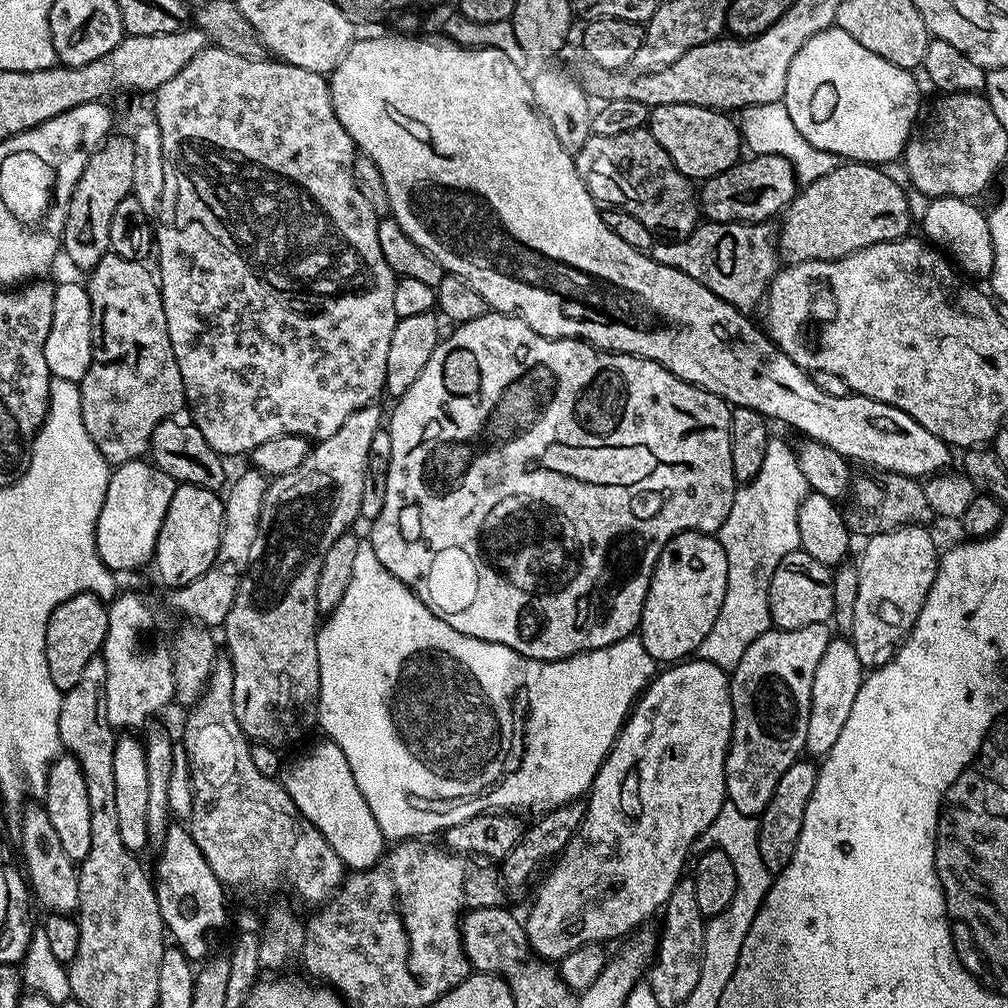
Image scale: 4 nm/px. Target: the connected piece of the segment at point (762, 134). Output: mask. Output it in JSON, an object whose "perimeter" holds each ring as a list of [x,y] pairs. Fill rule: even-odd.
{"perimeter":[[[783,101],[778,103],[760,103],[758,106],[743,109],[738,120],[738,127],[741,131],[741,139],[745,147],[751,149],[750,152],[757,156],[769,156],[778,154],[785,157],[792,163],[795,170],[796,179],[803,185],[822,178],[825,174],[830,174],[844,162],[843,157],[830,154],[828,151],[819,151],[816,147],[810,146],[798,133],[797,127],[791,121],[789,111]]]}

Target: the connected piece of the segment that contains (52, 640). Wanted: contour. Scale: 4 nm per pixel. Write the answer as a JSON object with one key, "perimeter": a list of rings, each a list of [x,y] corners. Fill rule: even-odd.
{"perimeter":[[[83,592],[71,596],[62,602],[50,614],[50,622],[46,626],[46,666],[50,666],[50,678],[60,693],[69,692],[78,682],[86,662],[94,658],[104,647],[106,630],[108,629],[108,609],[105,601]]]}

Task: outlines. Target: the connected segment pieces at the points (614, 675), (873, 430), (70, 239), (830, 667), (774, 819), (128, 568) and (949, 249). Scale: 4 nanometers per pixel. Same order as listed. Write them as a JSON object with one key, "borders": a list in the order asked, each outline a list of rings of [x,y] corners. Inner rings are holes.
{"borders":[[[[361,542],[358,546],[354,574],[350,574],[350,586],[346,586],[342,602],[338,602],[338,606],[319,625],[316,641],[320,663],[319,727],[324,727],[323,735],[333,740],[342,754],[346,754],[354,782],[358,782],[358,790],[362,790],[362,798],[366,798],[378,826],[392,842],[401,838],[428,838],[431,832],[443,833],[444,829],[458,826],[466,822],[466,818],[474,818],[482,812],[533,808],[536,814],[543,814],[551,808],[561,808],[564,804],[579,801],[591,789],[612,743],[616,741],[624,721],[628,719],[628,713],[634,707],[634,701],[658,672],[657,661],[646,654],[646,646],[642,646],[635,635],[605,648],[580,652],[565,660],[535,660],[510,650],[510,646],[458,634],[454,626],[442,622],[442,618],[435,616],[402,581],[390,574],[386,566],[382,566],[382,562],[378,562],[378,554],[374,554],[368,542]]],[[[412,34],[400,35],[404,36],[372,36],[369,40],[360,40],[360,38],[353,39],[352,45],[346,50],[346,54],[338,62],[336,69],[327,77],[330,98],[334,106],[334,114],[338,114],[338,122],[342,122],[346,134],[350,134],[350,138],[356,143],[357,149],[359,149],[363,155],[374,158],[378,170],[382,170],[382,182],[386,182],[386,194],[390,198],[390,206],[392,207],[390,213],[391,219],[396,220],[398,226],[402,226],[402,230],[406,230],[406,234],[410,234],[410,238],[414,238],[414,242],[418,242],[418,246],[422,246],[422,250],[429,252],[429,254],[443,266],[445,273],[460,276],[466,282],[470,282],[470,286],[474,286],[474,290],[478,290],[478,294],[482,294],[482,298],[488,303],[488,307],[491,311],[522,318],[522,322],[526,322],[530,326],[530,330],[534,330],[538,334],[542,334],[551,340],[585,340],[587,344],[592,344],[596,348],[603,348],[606,352],[625,352],[631,356],[641,356],[644,360],[657,360],[662,367],[666,370],[670,370],[678,378],[682,378],[686,382],[690,382],[699,388],[705,388],[707,392],[712,392],[715,396],[722,397],[730,406],[758,410],[772,422],[781,420],[782,423],[789,424],[792,428],[797,428],[797,430],[801,432],[799,434],[801,437],[816,440],[822,446],[830,446],[830,450],[838,450],[838,454],[842,454],[845,460],[855,462],[857,465],[859,465],[858,463],[869,464],[870,467],[876,468],[872,470],[897,472],[903,476],[914,476],[917,478],[933,477],[939,473],[943,473],[945,469],[949,467],[947,466],[948,452],[950,453],[949,445],[945,444],[942,438],[930,434],[930,430],[926,430],[926,426],[914,422],[914,418],[910,418],[910,414],[906,414],[886,402],[878,402],[874,398],[866,398],[865,396],[849,394],[842,398],[830,398],[830,394],[826,394],[824,390],[818,390],[818,386],[812,380],[811,375],[805,372],[803,368],[799,368],[775,342],[768,339],[767,335],[765,335],[757,325],[756,329],[755,326],[748,321],[749,317],[745,315],[745,313],[739,312],[734,306],[730,306],[725,300],[718,298],[718,294],[706,290],[706,286],[702,286],[702,282],[694,282],[694,278],[690,278],[690,274],[682,274],[682,270],[674,270],[670,266],[658,262],[648,252],[639,252],[634,246],[626,246],[626,242],[622,242],[622,238],[618,238],[618,234],[614,234],[614,230],[610,230],[610,226],[606,226],[597,200],[588,193],[588,187],[584,185],[582,178],[578,174],[573,153],[562,150],[562,145],[558,143],[558,138],[554,138],[554,130],[550,130],[550,122],[546,122],[546,118],[542,118],[539,110],[532,104],[532,86],[525,69],[514,66],[510,58],[501,52],[501,50],[494,48],[472,48],[466,45],[460,45],[454,40],[449,40],[448,37],[443,34],[437,34],[437,36],[420,36],[417,40],[412,37]]],[[[109,135],[108,139],[94,150],[68,203],[62,252],[63,255],[68,255],[68,260],[74,267],[84,268],[83,270],[98,266],[98,262],[102,262],[102,258],[109,252],[110,218],[114,218],[114,209],[118,207],[118,202],[122,202],[122,198],[131,193],[134,182],[134,146],[127,135],[116,135]]],[[[833,638],[826,646],[826,654],[822,654],[822,662],[818,662],[818,670],[814,670],[814,686],[810,686],[810,722],[806,725],[804,743],[804,752],[809,757],[827,756],[834,742],[838,742],[838,734],[842,734],[842,726],[846,726],[846,718],[850,718],[850,709],[854,698],[858,698],[865,675],[866,669],[851,639]]],[[[812,758],[795,760],[778,778],[778,786],[774,786],[774,794],[758,817],[758,850],[762,854],[762,863],[766,870],[779,874],[790,866],[794,858],[794,846],[798,846],[798,838],[802,834],[802,822],[806,818],[806,806],[810,802],[810,794],[814,794],[814,786],[818,782],[820,769]]],[[[144,458],[111,469],[106,498],[96,523],[96,549],[113,573],[132,572],[155,557],[158,530],[162,530],[162,518],[166,518],[166,510],[170,510],[170,498],[174,498],[176,486],[170,474]]],[[[937,196],[927,201],[924,232],[929,244],[935,246],[965,277],[991,277],[994,266],[994,242],[990,238],[987,215],[975,208],[971,199],[962,196]]]]}

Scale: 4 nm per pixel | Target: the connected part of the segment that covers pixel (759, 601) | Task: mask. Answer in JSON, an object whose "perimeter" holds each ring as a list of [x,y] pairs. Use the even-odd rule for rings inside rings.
{"perimeter":[[[769,439],[762,470],[758,470],[753,480],[737,487],[734,506],[730,506],[730,514],[718,533],[728,563],[726,598],[722,598],[722,610],[718,610],[714,626],[710,626],[710,634],[700,643],[699,659],[731,670],[742,654],[750,650],[750,642],[773,627],[768,605],[770,578],[774,578],[778,562],[800,548],[798,510],[809,491],[802,469],[798,467],[795,447],[784,440]]]}

